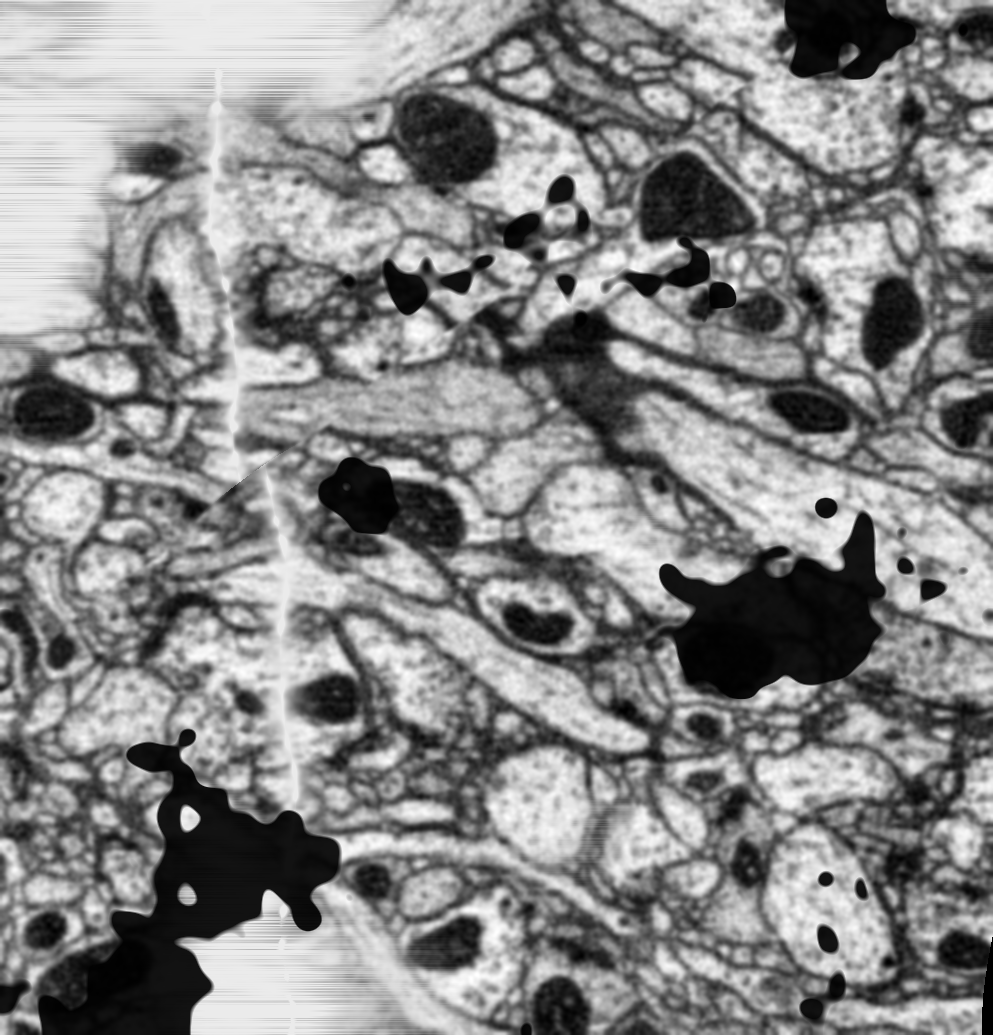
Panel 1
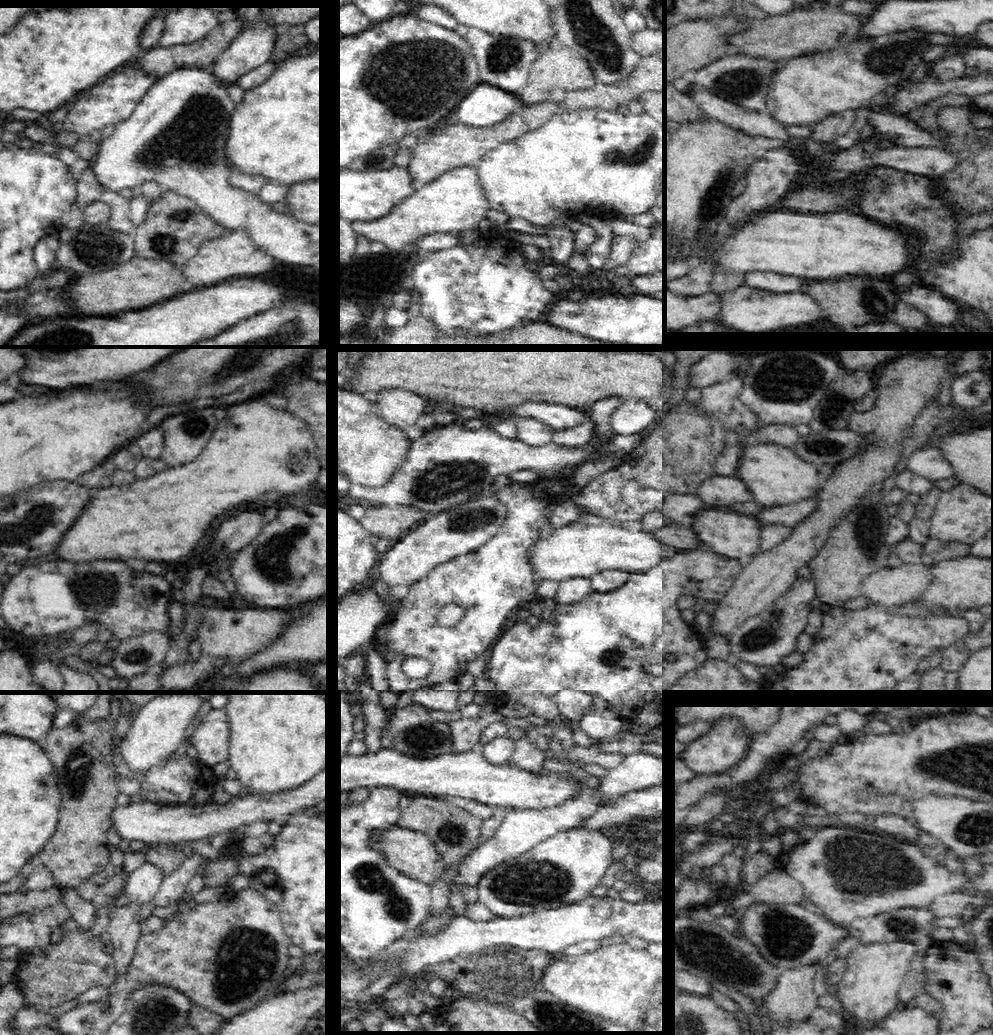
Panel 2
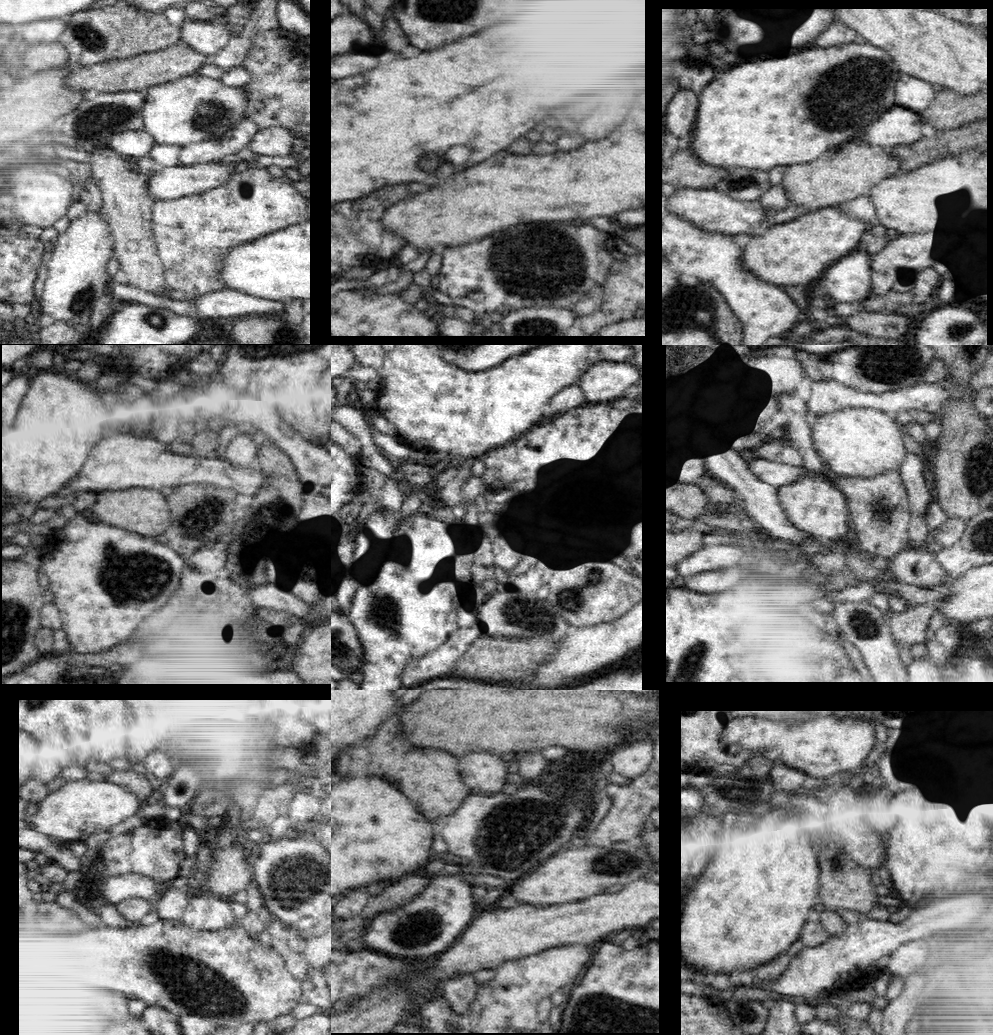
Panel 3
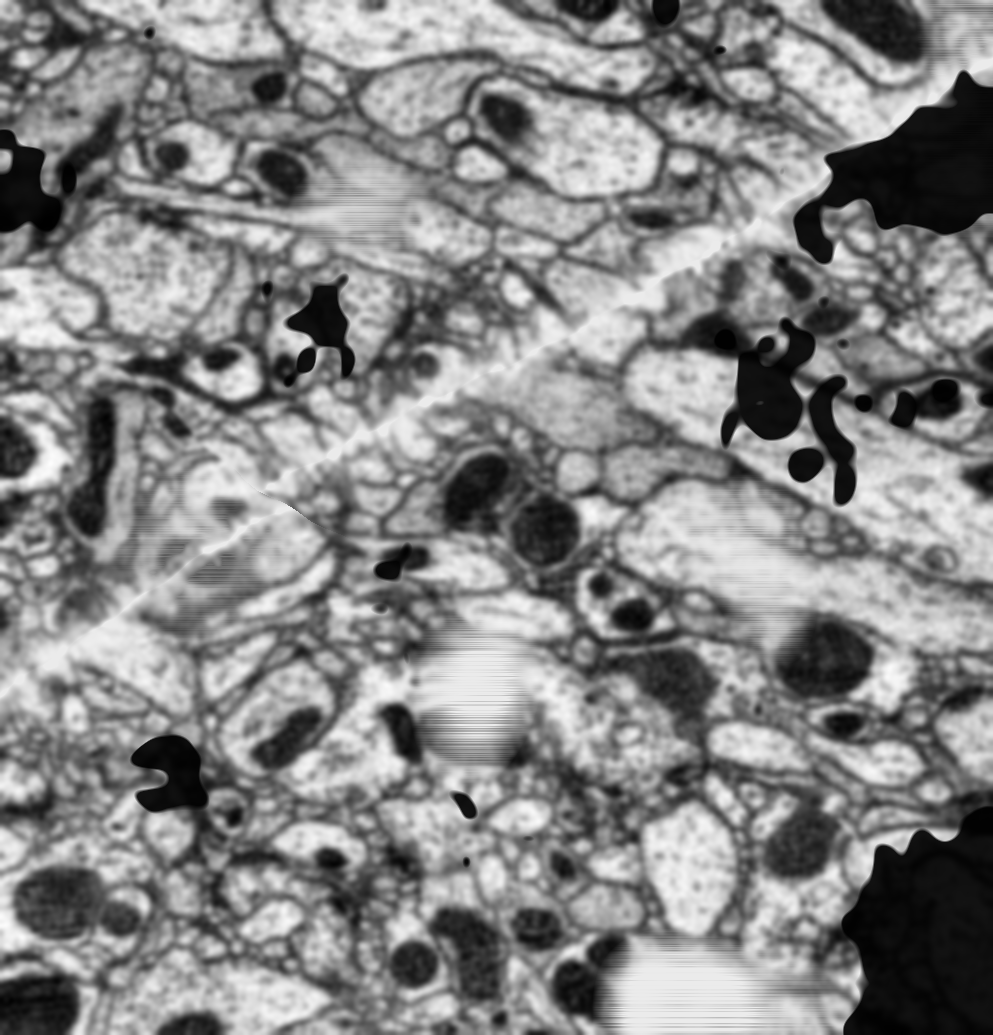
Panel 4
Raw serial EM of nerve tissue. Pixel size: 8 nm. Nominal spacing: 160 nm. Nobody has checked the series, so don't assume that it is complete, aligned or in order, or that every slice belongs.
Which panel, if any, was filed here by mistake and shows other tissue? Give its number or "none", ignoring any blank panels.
none

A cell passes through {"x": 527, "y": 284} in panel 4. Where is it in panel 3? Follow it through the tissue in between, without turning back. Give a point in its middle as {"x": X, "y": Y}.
{"x": 849, "y": 281}

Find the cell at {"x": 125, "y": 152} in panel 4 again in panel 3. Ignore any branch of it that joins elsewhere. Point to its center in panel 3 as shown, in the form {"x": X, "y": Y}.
{"x": 207, "y": 152}

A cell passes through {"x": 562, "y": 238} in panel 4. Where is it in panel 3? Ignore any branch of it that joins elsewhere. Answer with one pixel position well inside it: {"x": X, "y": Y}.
{"x": 844, "y": 177}

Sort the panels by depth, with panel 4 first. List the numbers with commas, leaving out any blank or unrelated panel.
4, 3, 1, 2

